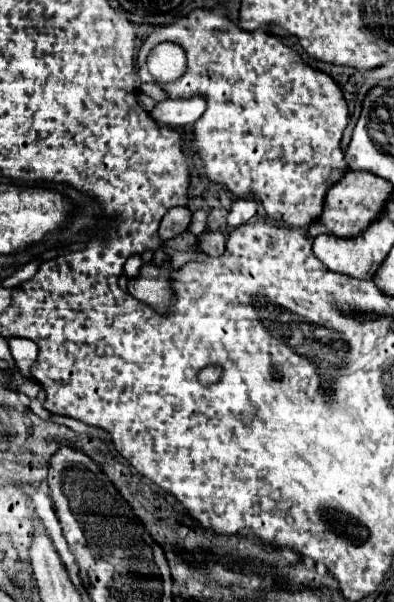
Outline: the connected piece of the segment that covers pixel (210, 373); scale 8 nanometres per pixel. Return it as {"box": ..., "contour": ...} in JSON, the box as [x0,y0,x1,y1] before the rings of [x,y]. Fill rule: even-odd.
{"box":[199,366,221,386],"contour":[[[207,366],[207,368],[203,368],[199,372],[199,382],[203,386],[211,386],[211,384],[215,384],[219,380],[219,376],[221,376],[221,370],[217,366]]]}

